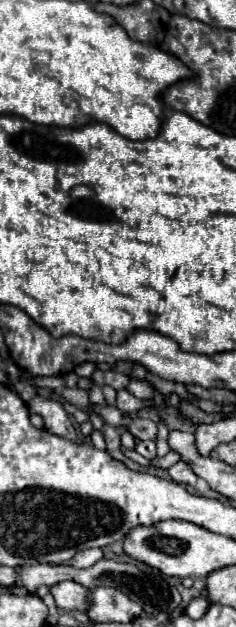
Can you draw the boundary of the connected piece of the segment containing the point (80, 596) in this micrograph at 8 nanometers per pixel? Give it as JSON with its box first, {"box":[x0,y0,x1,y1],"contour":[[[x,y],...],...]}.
{"box":[50,581,88,611],"contour":[[[76,581],[56,583],[50,587],[50,593],[60,609],[86,611],[86,607],[88,607],[88,589]]]}

